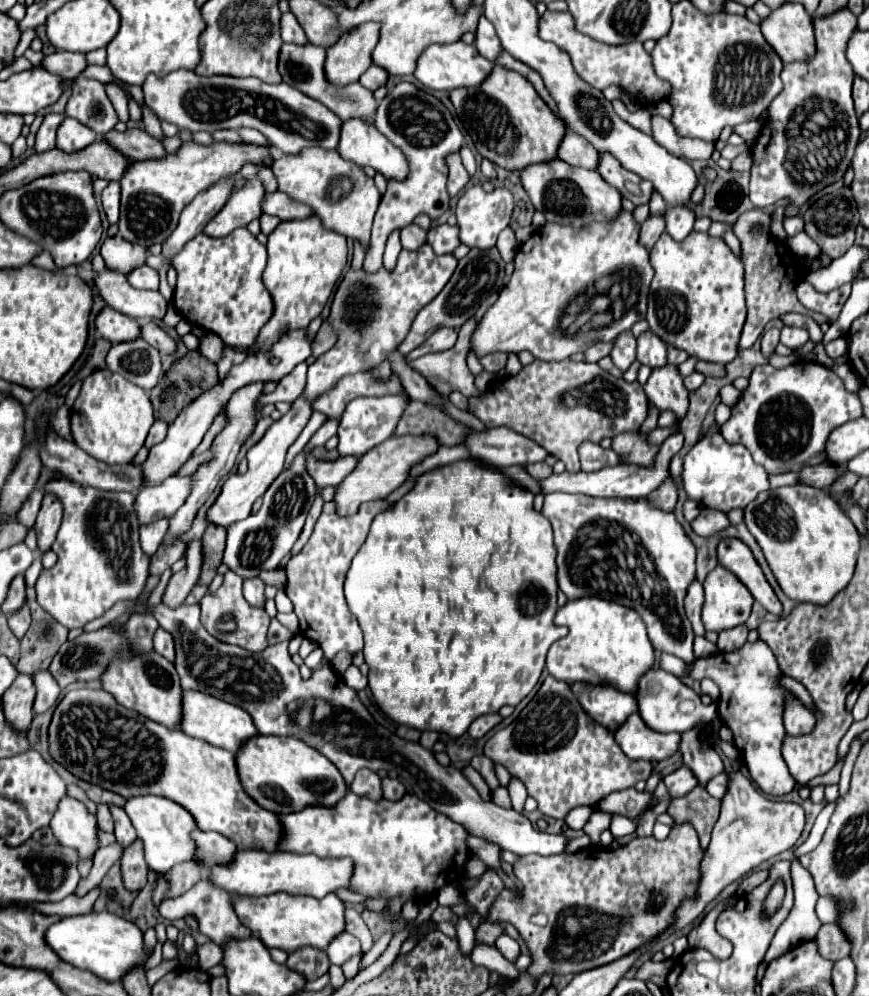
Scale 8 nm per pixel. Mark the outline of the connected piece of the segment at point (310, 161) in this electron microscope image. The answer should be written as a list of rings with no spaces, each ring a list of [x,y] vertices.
[[[306,148],[302,154],[282,154],[274,160],[272,172],[278,178],[278,190],[286,192],[290,198],[308,204],[316,216],[322,218],[324,226],[358,240],[368,252],[370,248],[370,228],[380,204],[380,194],[374,186],[374,180],[366,176],[364,168],[344,160],[338,150],[324,148]]]

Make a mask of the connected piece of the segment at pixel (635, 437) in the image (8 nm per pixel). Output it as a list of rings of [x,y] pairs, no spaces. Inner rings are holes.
[[[626,432],[612,438],[612,450],[618,452],[620,462],[636,464],[640,468],[654,466],[654,458],[660,446],[648,444],[648,436],[642,432]]]

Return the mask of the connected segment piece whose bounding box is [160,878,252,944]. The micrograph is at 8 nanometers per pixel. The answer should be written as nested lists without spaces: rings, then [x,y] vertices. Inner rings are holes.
[[[202,878],[190,892],[178,896],[178,898],[172,898],[172,900],[166,900],[160,904],[160,914],[162,918],[166,920],[178,920],[178,918],[186,918],[186,916],[194,916],[196,922],[198,922],[198,930],[202,934],[206,934],[210,940],[214,940],[216,944],[224,944],[226,940],[230,938],[248,938],[252,932],[238,920],[236,912],[232,910],[232,904],[230,904],[230,894],[226,890],[218,890],[214,888],[214,884],[210,884],[210,880]]]

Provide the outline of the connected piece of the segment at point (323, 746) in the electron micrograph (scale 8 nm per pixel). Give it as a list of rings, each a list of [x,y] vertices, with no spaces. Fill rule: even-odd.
[[[158,604],[150,610],[156,616],[160,628],[170,632],[174,638],[174,666],[184,690],[200,690],[244,708],[254,718],[260,734],[292,736],[306,742],[324,754],[342,772],[346,786],[352,784],[360,768],[370,768],[374,772],[396,770],[396,774],[404,778],[406,786],[410,786],[414,796],[430,804],[434,810],[446,814],[450,820],[462,824],[468,832],[472,832],[472,836],[484,838],[486,842],[496,844],[500,850],[510,850],[518,856],[552,856],[564,852],[568,840],[562,834],[540,832],[530,826],[530,820],[524,814],[504,810],[492,802],[484,802],[460,770],[442,766],[430,750],[416,742],[406,742],[396,734],[392,736],[390,730],[378,726],[364,704],[358,700],[358,694],[348,688],[330,666],[312,672],[310,680],[302,680],[298,666],[288,654],[288,642],[272,644],[264,652],[248,652],[244,648],[214,640],[200,624],[198,604],[182,604],[178,608]],[[324,702],[330,706],[324,706],[324,710],[318,708],[318,704]],[[322,722],[324,732],[314,732]]]

